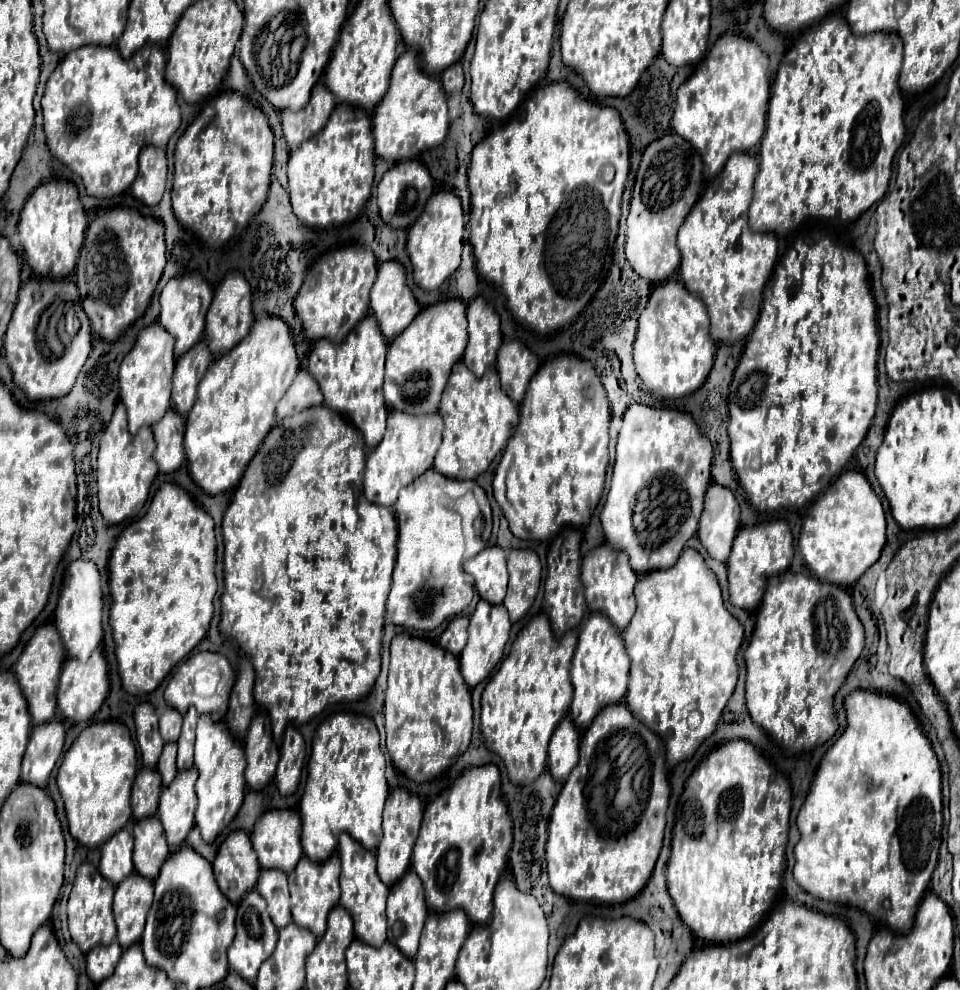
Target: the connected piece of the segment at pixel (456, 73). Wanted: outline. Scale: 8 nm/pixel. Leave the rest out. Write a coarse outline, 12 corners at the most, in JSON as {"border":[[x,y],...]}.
{"border":[[461,62],[441,74],[447,94],[463,88]]}

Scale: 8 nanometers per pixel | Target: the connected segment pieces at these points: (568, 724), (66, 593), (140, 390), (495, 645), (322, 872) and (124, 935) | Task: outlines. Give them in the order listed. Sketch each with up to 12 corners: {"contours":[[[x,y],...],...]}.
{"contours":[[[565,716],[549,742],[549,772],[565,780],[575,768],[581,732]],[[73,560],[55,610],[69,656],[103,638],[99,568]],[[153,322],[119,366],[129,432],[171,408],[173,336]],[[479,600],[459,654],[471,688],[501,660],[511,620]],[[301,856],[289,874],[293,922],[323,936],[341,860]],[[137,872],[115,888],[117,940],[141,940],[153,882]]]}

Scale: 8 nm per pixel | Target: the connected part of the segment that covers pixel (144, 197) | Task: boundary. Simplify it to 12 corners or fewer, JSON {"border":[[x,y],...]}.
{"border":[[145,146],[133,196],[155,206],[165,190],[165,148]]}

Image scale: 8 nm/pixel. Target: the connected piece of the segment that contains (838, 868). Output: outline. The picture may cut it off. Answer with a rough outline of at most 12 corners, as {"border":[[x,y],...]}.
{"border":[[857,688],[797,816],[795,880],[909,932],[939,760]]}

